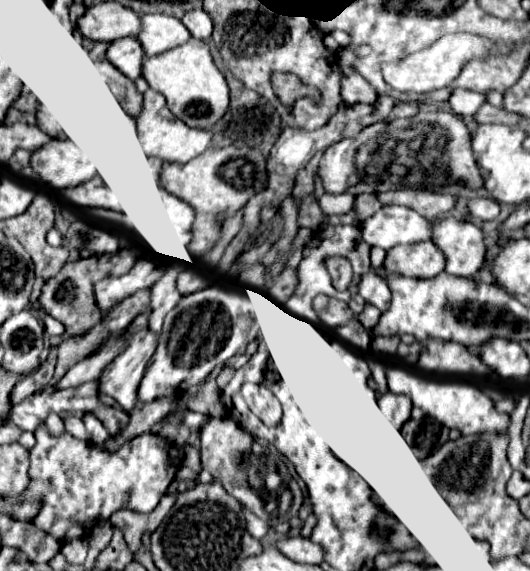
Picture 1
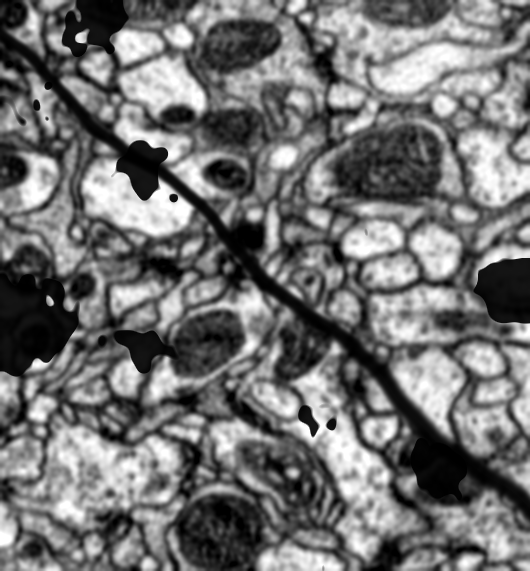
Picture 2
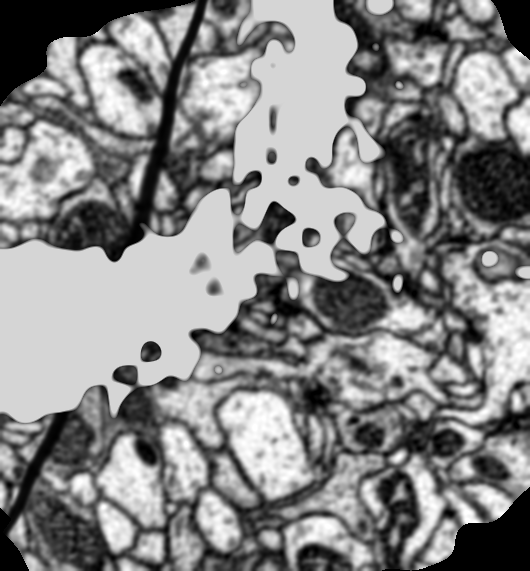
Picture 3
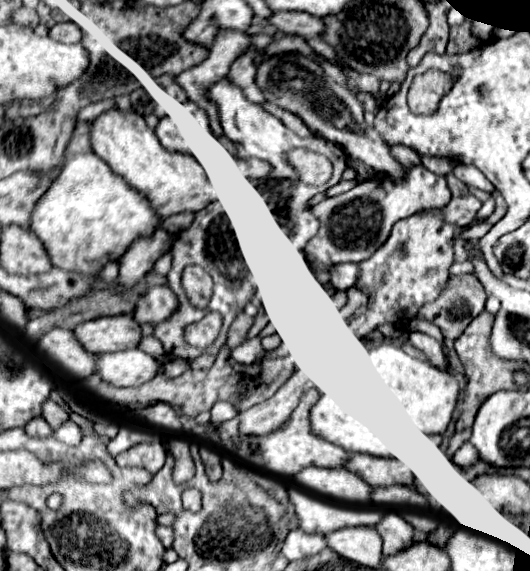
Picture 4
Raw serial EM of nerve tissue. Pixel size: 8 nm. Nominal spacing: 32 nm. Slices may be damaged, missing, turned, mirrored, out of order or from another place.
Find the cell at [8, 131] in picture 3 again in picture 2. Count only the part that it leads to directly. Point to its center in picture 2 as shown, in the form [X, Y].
[527, 148]

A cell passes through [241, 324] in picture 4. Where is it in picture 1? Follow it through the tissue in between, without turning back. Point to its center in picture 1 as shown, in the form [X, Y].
[282, 291]

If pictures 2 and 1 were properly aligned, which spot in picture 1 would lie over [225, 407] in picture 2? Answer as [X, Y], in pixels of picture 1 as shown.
[213, 405]

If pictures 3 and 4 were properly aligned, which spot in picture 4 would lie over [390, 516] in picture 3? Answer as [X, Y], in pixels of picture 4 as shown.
[529, 350]

